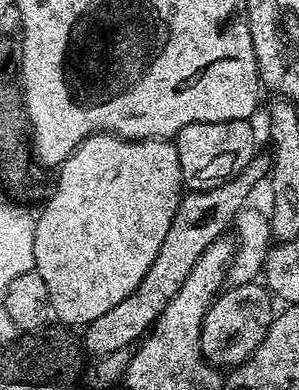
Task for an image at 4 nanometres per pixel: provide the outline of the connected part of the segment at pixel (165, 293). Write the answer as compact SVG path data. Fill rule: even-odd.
M259 152L253 156L243 171L223 183L222 186L213 187L209 191L186 193L176 208L175 218L172 219L171 227L167 230L167 238L163 238L163 246L159 246L159 254L155 258L155 262L151 262L151 270L147 270L147 274L143 274L143 282L139 282L136 290L127 298L123 298L123 302L119 302L119 306L115 306L115 310L107 310L107 314L103 314L103 318L95 318L91 323L84 325L84 351L86 348L87 351L94 352L94 357L100 358L115 350L123 350L136 345L157 323L157 319L163 314L167 302L171 302L171 298L175 298L175 294L179 294L179 286L183 286L183 282L187 282L187 274L191 274L191 266L195 266L195 262L199 262L203 250L207 250L207 246L211 246L211 242L220 239L226 233L224 232L225 228L228 229L234 223L238 213L250 201L248 198L255 186L268 177L270 167L270 157L268 155L263 156Z

